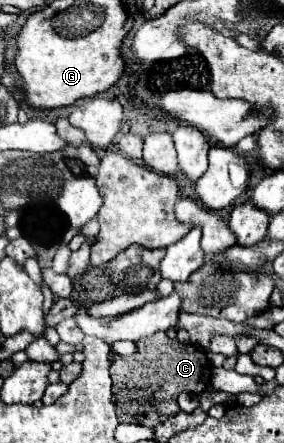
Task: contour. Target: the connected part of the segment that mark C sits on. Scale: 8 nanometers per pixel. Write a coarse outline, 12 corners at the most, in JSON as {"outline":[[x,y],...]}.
{"outline":[[166,333],[110,367],[118,421],[156,427],[210,387],[200,347]]}

